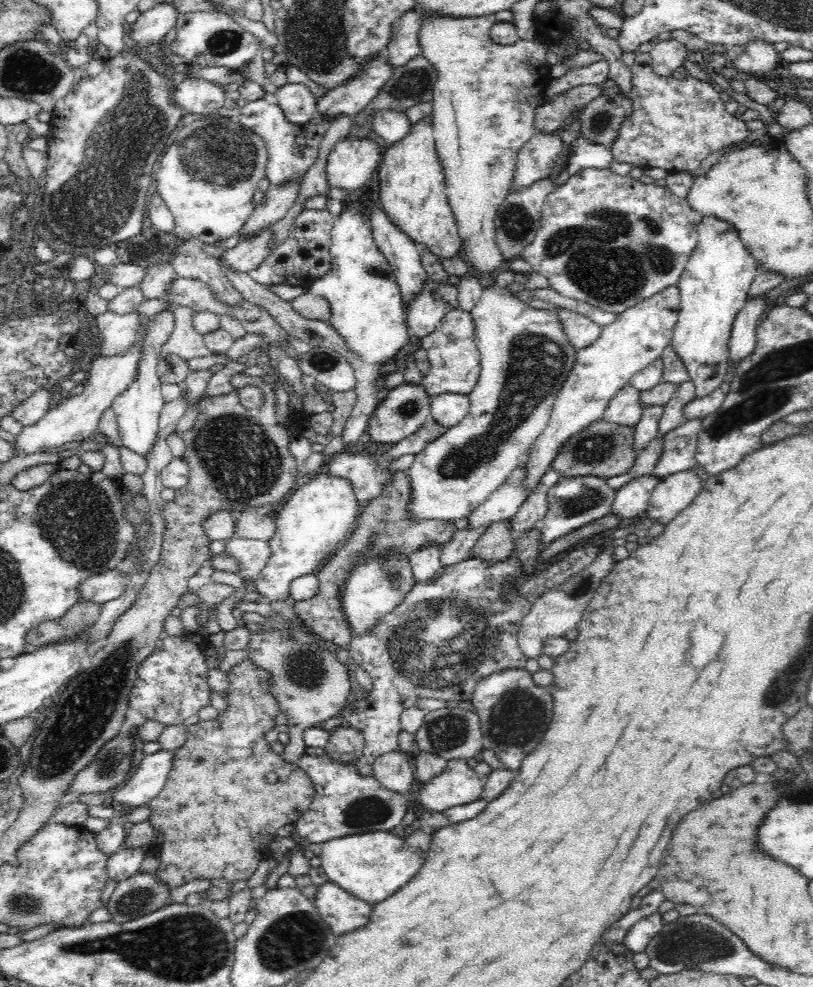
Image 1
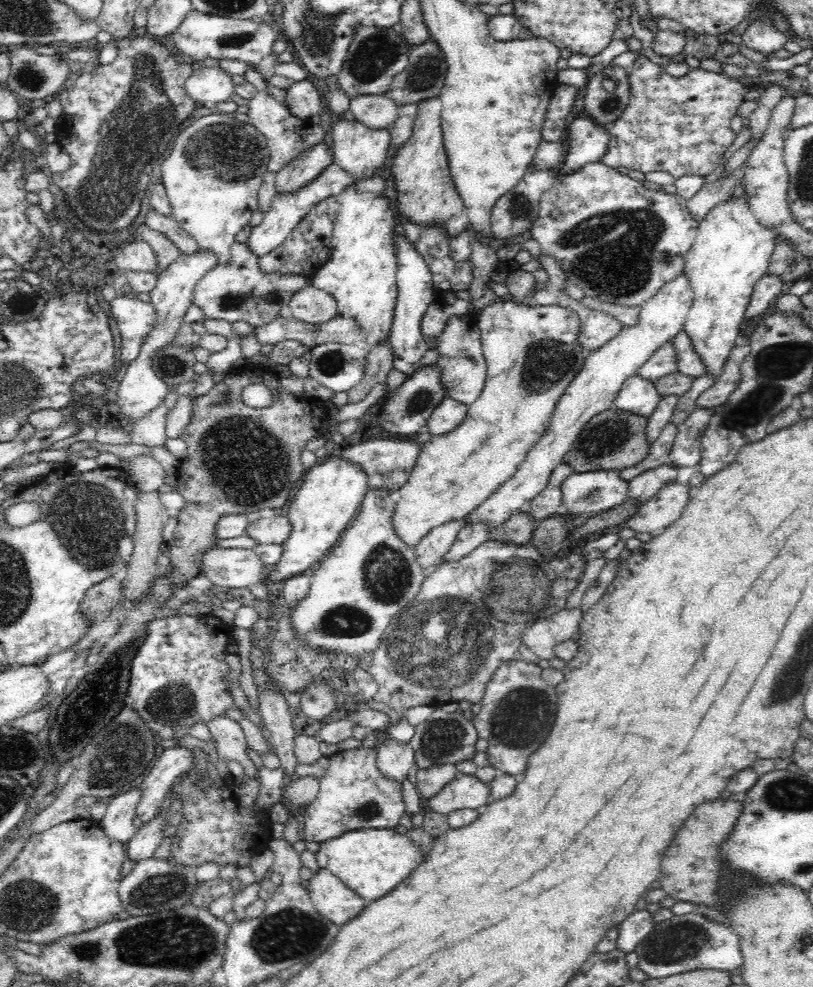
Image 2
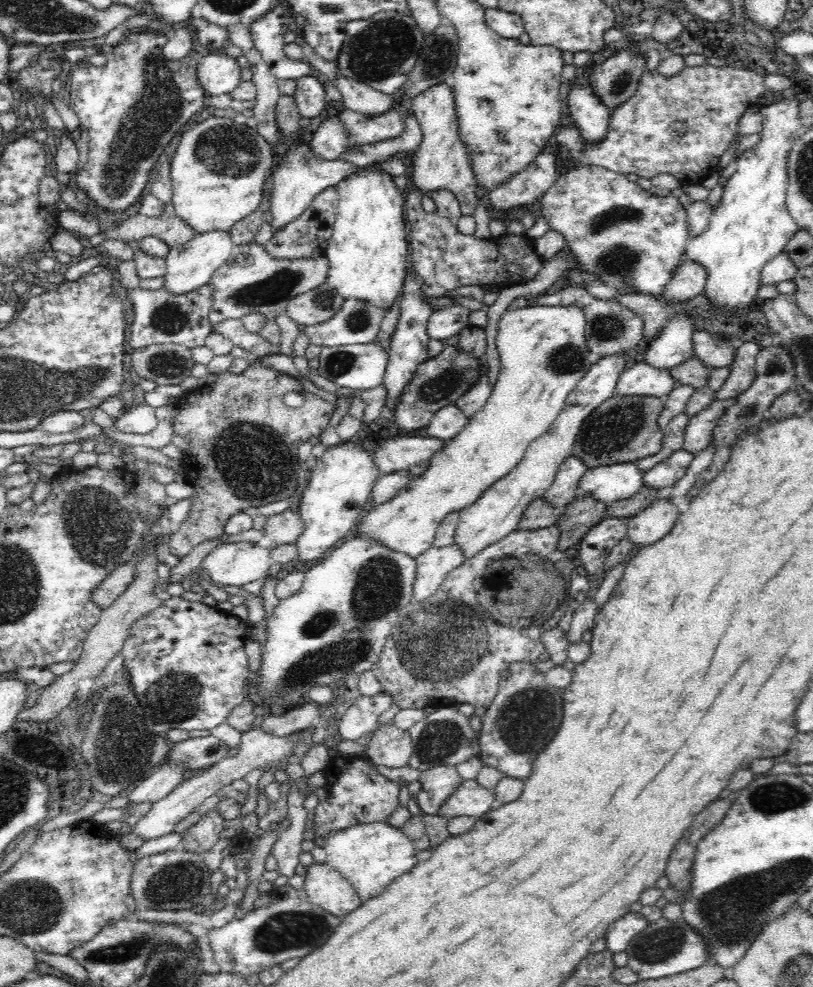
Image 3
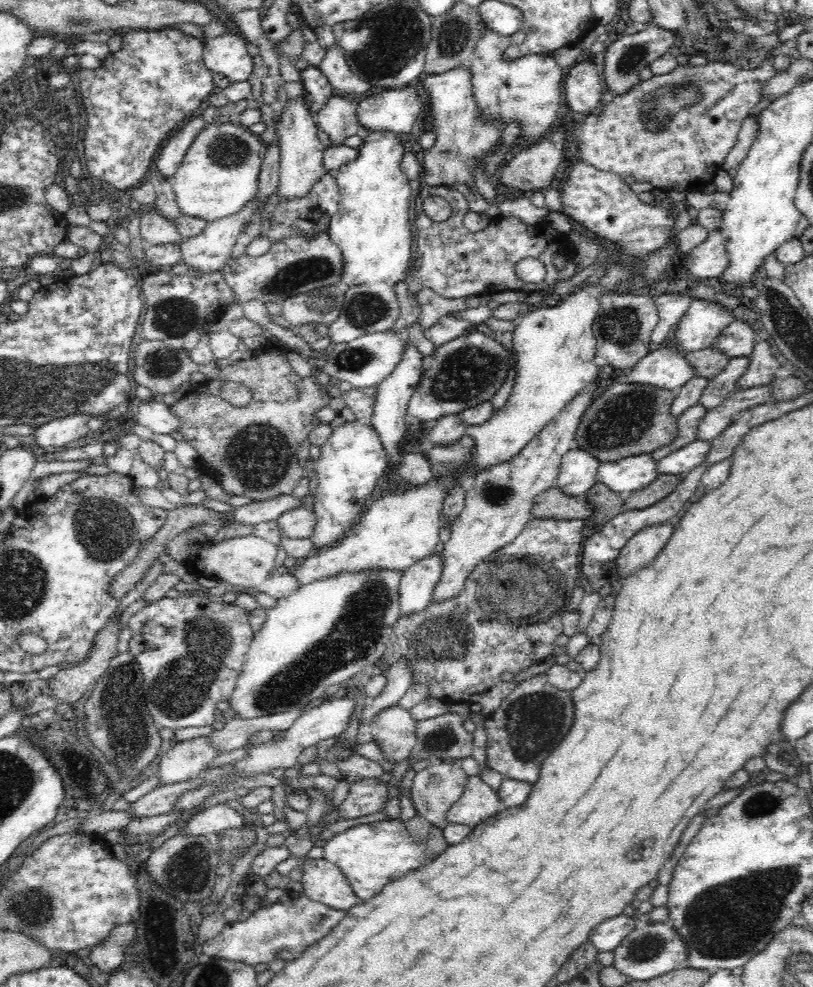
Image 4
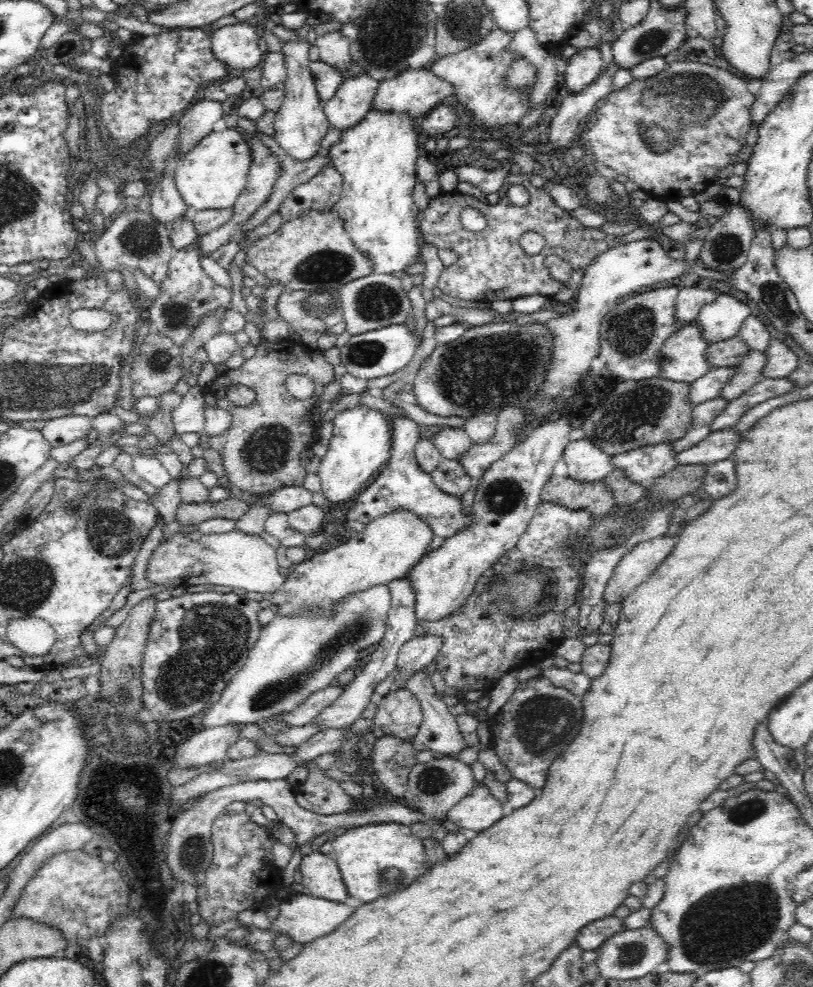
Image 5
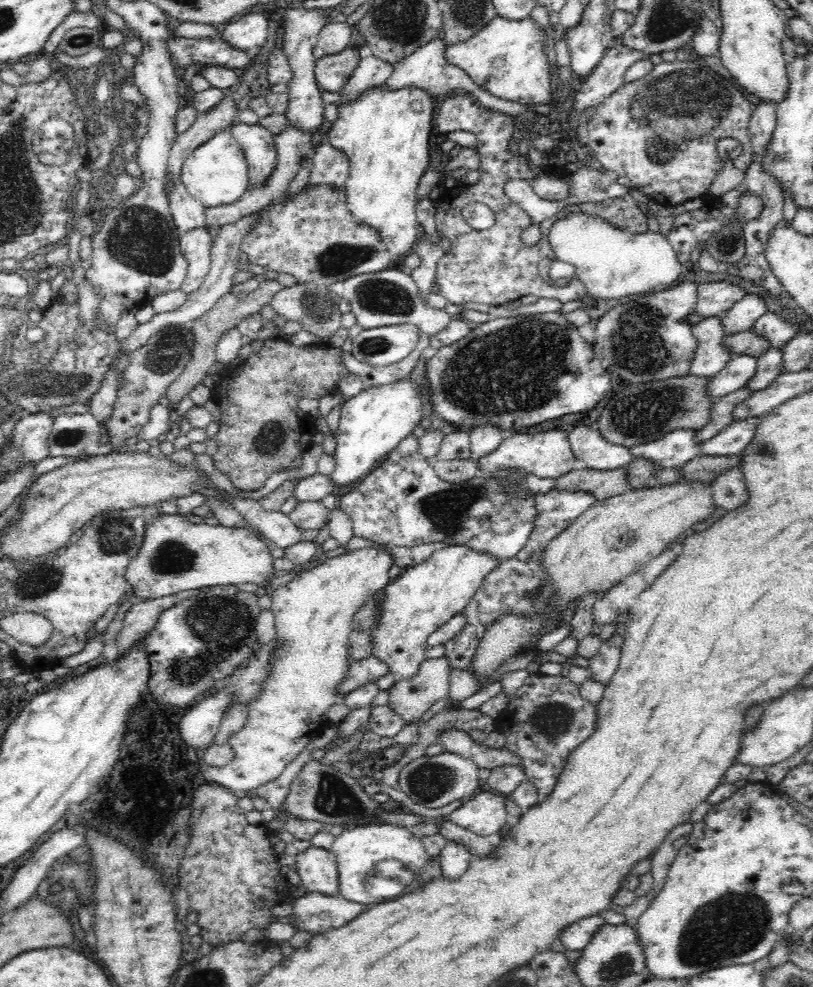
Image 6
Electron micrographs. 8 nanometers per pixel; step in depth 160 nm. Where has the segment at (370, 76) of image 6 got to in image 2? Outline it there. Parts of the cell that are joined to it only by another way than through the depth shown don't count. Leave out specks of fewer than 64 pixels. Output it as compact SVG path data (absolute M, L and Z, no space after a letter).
M322 140L296 155L276 173L276 195L294 192L312 182L324 169L333 165L332 152L332 145Z

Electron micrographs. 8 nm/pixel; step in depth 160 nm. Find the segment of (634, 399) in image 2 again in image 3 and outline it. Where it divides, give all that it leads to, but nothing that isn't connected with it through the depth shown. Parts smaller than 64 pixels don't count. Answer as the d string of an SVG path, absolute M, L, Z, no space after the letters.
M638 359L617 381L615 393L622 396L664 397L678 384L674 382L671 370L653 368Z

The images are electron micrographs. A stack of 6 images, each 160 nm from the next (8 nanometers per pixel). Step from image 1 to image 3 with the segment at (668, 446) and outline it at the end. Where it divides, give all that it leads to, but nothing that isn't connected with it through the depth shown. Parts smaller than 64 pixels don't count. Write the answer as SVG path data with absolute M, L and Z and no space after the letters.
M736 397L726 400L714 400L706 408L698 411L688 422L684 432L684 444L682 449L694 456L704 450L712 439L712 432L720 420L720 416L728 406L736 404Z

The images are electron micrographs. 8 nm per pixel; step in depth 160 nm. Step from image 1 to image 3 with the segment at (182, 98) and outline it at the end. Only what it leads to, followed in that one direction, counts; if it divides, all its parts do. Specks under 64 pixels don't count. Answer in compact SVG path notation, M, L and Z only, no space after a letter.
M221 50L204 52L197 66L198 83L206 95L228 94L242 80L240 69L236 57Z

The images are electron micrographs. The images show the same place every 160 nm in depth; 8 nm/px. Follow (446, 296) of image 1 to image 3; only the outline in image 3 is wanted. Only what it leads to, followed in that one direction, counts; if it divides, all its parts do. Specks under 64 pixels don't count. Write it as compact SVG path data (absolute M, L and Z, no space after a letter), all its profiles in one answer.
M458 304L434 311L427 322L427 335L434 340L452 341L464 326L469 325L468 316L470 310Z

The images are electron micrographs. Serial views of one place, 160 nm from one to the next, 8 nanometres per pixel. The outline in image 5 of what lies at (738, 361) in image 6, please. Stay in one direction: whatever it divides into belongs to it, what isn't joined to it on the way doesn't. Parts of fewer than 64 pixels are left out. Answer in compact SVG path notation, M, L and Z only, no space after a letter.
M738 365L730 368L713 368L702 378L690 383L690 403L696 406L714 400L720 394L720 388L726 386L726 382L730 381L736 374Z

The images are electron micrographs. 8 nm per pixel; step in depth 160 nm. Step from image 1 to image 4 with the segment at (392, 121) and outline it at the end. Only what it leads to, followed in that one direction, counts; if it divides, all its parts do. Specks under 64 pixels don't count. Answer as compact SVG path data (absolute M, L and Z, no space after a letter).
M336 44L329 46L318 67L328 77L334 94L354 97L356 100L364 98L364 96L368 97L371 84L350 70L342 47Z

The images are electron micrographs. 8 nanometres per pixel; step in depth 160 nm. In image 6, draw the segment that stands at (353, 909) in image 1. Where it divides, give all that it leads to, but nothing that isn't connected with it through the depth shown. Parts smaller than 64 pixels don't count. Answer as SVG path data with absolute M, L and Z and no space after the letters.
M310 846L297 855L295 867L308 893L339 895L336 856L331 850Z

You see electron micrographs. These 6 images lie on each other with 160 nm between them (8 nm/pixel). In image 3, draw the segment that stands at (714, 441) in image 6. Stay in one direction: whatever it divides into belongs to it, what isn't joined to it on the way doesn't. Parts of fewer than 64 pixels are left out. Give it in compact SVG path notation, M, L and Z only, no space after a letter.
M684 449L673 452L666 460L644 473L644 485L665 492L684 476L692 460L694 460L694 455Z

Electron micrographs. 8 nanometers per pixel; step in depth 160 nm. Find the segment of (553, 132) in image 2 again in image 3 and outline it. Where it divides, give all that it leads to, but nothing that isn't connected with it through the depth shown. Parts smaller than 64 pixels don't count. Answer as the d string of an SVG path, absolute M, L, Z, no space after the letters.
M731 65L685 66L680 74L669 77L645 67L636 92L611 111L607 133L600 142L588 145L573 122L561 127L552 139L568 148L577 165L592 164L649 179L670 174L681 180L684 188L699 189L737 135L742 114L767 90L764 78L755 70Z

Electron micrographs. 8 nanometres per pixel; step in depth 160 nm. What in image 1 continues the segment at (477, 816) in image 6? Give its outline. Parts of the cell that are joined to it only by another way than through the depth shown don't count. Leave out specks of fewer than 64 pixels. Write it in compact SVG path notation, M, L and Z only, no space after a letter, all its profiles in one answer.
M462 758L450 760L447 770L426 785L417 785L422 804L428 811L443 812L452 806L468 804L483 794L484 779Z

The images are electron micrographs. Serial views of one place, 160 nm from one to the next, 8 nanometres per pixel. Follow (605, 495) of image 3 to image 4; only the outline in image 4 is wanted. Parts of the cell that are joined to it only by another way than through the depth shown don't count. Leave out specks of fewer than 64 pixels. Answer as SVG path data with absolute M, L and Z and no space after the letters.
M644 453L601 464L596 482L602 482L626 500L634 491L654 482L658 475L658 465L652 453Z

